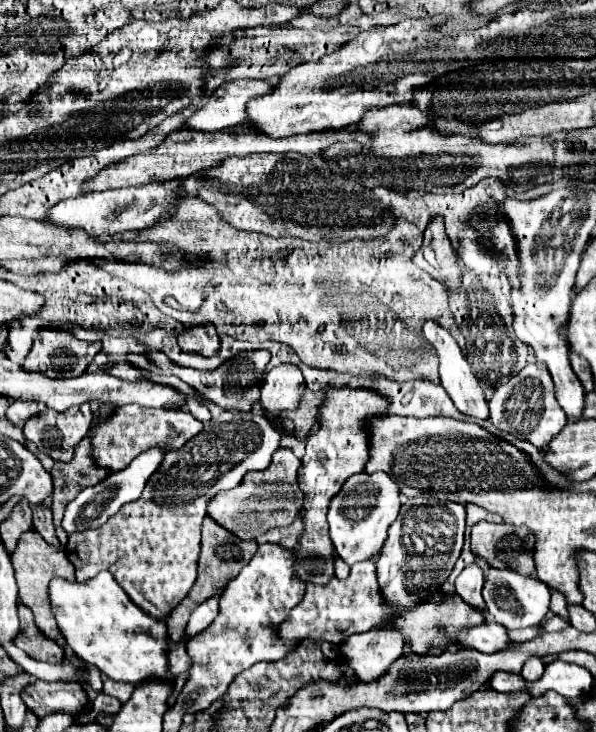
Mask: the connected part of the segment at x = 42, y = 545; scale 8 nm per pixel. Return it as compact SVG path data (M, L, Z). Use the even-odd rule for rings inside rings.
M27 530L27 534L23 534L23 536L19 538L15 550L11 552L11 562L13 562L13 568L15 568L15 580L17 580L17 586L19 586L19 600L21 600L27 608L31 608L31 612L33 612L33 616L35 616L35 624L45 632L45 636L57 640L57 642L65 648L67 658L71 658L71 662L73 662L75 666L87 666L87 668L89 668L89 674L83 676L79 682L81 682L81 686L85 688L85 692L89 694L89 700L93 700L93 698L101 692L101 686L103 686L103 684L101 684L99 670L95 670L95 666L77 662L73 650L69 650L69 648L65 646L65 642L63 642L63 638L61 638L61 634L59 634L57 622L55 622L55 618L53 618L53 614L51 614L51 608L49 608L49 596L47 596L47 584L49 584L49 580L51 580L53 576L63 576L63 578L67 578L67 580L73 580L73 578L75 578L75 570L73 570L71 562L67 560L67 554L65 554L63 550L59 550L59 548L49 546L49 544L43 540L43 536L41 536L39 532Z

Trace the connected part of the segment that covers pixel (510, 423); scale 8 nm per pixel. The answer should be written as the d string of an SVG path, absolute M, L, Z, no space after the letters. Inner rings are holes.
M543 362L527 364L521 372L511 376L507 382L499 384L493 398L489 400L491 422L509 434L527 438L537 448L545 448L567 424L567 416L555 400L555 384Z

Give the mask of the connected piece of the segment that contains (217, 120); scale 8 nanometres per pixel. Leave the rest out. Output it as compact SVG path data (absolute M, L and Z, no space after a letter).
M231 80L221 84L211 92L209 104L197 108L189 118L185 118L185 128L189 130L223 130L245 120L245 102L251 96L265 94L271 90L267 80Z

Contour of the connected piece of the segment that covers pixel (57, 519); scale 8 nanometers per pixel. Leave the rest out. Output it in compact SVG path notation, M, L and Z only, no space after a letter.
M91 430L79 446L75 446L75 454L71 462L55 462L53 470L53 522L55 526L61 524L65 506L87 486L97 484L107 476L107 470L99 470L95 462L91 462Z

